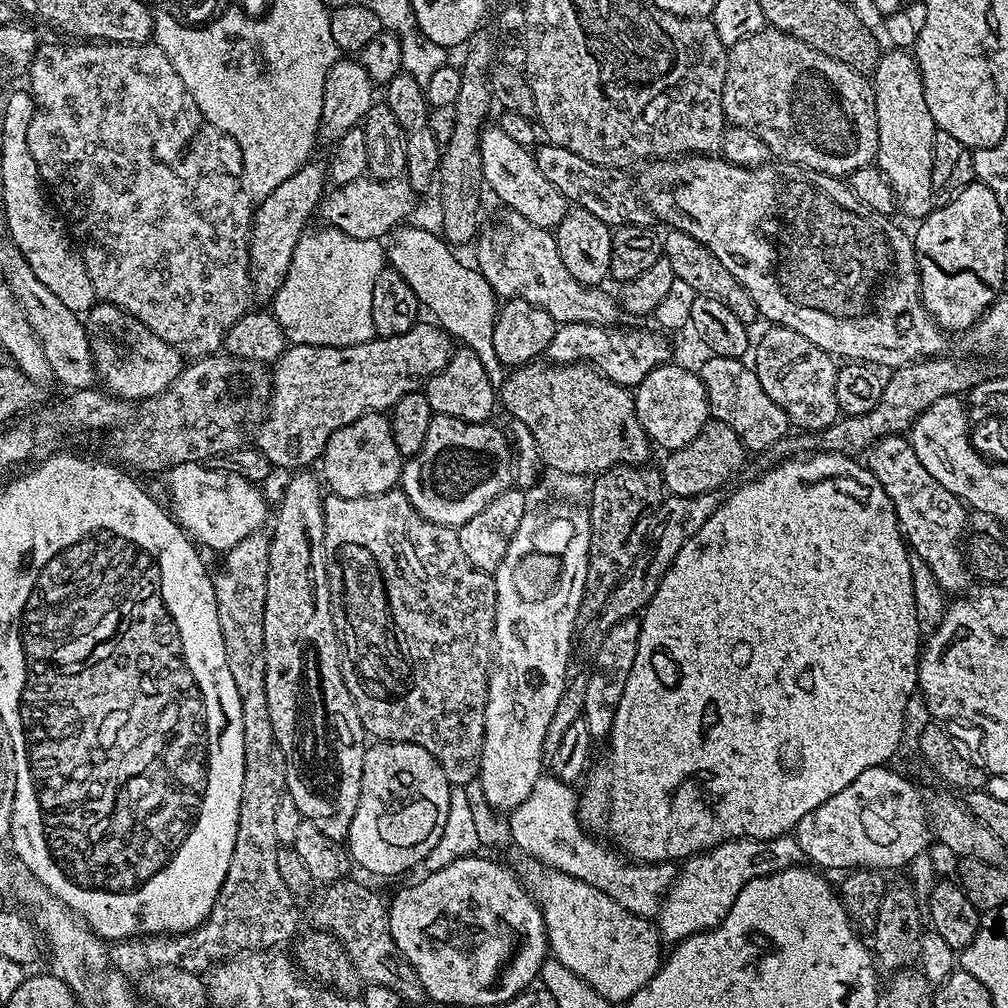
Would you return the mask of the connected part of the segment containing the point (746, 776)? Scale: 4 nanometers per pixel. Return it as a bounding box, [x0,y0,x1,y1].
[578,452,922,864]

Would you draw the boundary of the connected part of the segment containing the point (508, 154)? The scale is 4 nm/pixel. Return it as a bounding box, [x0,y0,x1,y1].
[480,126,570,230]

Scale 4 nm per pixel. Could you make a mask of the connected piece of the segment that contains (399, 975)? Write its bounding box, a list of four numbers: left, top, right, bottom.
[306,879,425,1005]

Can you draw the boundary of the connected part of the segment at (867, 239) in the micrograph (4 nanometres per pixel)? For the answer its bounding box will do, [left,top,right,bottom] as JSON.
[638,154,946,370]

